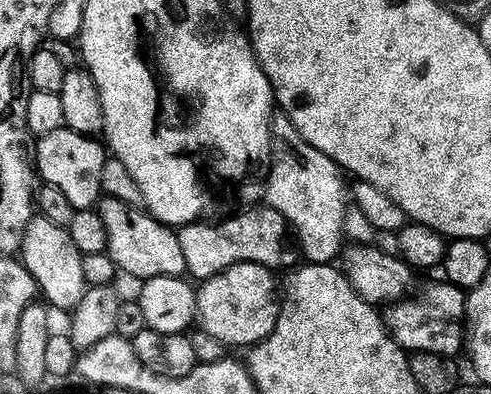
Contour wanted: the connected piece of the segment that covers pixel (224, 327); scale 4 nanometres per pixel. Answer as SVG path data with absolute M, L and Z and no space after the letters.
M245 261L205 278L196 289L194 316L197 328L212 335L225 347L249 347L263 341L272 327L276 327L280 308L279 294L274 294L274 273L271 266Z

